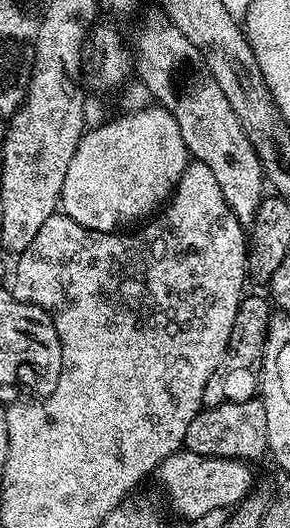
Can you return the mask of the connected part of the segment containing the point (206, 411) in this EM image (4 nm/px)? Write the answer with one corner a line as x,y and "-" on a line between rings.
261,397
244,400
240,404
220,404
203,408
188,424
185,449
206,454
210,458
241,458
251,460
268,451
268,420
264,420

